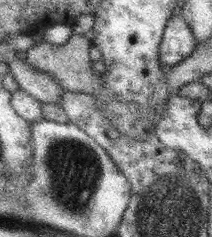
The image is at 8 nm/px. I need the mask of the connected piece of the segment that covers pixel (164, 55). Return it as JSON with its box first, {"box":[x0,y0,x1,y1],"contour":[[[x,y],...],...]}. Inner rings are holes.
{"box":[159,16,195,66],"contour":[[[181,16],[169,17],[159,44],[159,64],[175,66],[195,49],[195,38]]]}

